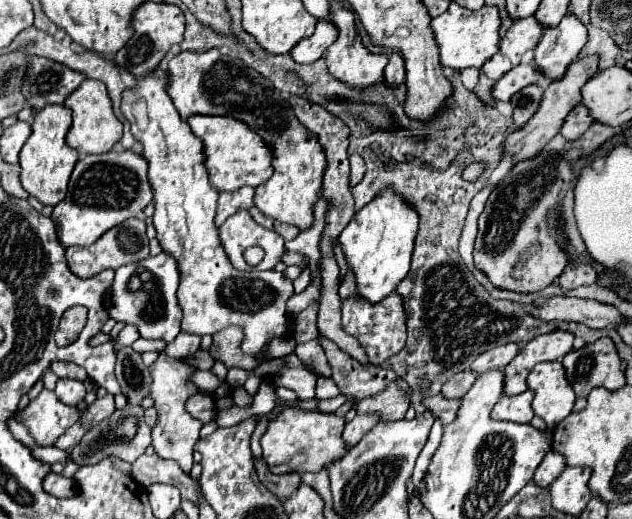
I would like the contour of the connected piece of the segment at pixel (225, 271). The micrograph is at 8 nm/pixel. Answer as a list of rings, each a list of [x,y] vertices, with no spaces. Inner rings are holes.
[[[152,69],[152,73],[146,73],[144,77],[136,79],[136,85],[132,89],[124,91],[124,101],[120,103],[120,111],[130,123],[132,135],[136,141],[144,145],[144,159],[148,161],[148,181],[154,189],[154,227],[156,237],[162,245],[162,249],[178,261],[180,267],[180,287],[178,287],[178,301],[182,307],[182,331],[194,333],[194,335],[216,335],[220,329],[226,329],[230,325],[238,325],[244,331],[244,339],[240,343],[242,351],[248,355],[258,355],[272,339],[276,337],[290,337],[290,317],[286,311],[288,299],[294,295],[292,281],[278,271],[238,271],[228,261],[226,253],[220,247],[218,229],[214,225],[216,215],[216,199],[218,191],[208,183],[208,171],[206,171],[206,157],[204,157],[204,143],[192,133],[190,125],[184,123],[168,97],[168,73],[164,71],[162,77],[158,77],[160,69]]]

